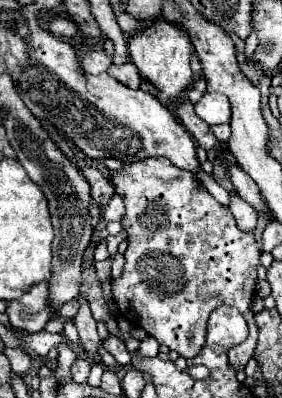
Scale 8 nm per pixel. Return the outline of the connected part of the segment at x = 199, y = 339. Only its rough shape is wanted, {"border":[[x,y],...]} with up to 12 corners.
{"border":[[167,158],[109,176],[123,188],[119,312],[193,358],[209,314],[249,310],[259,246]]}

